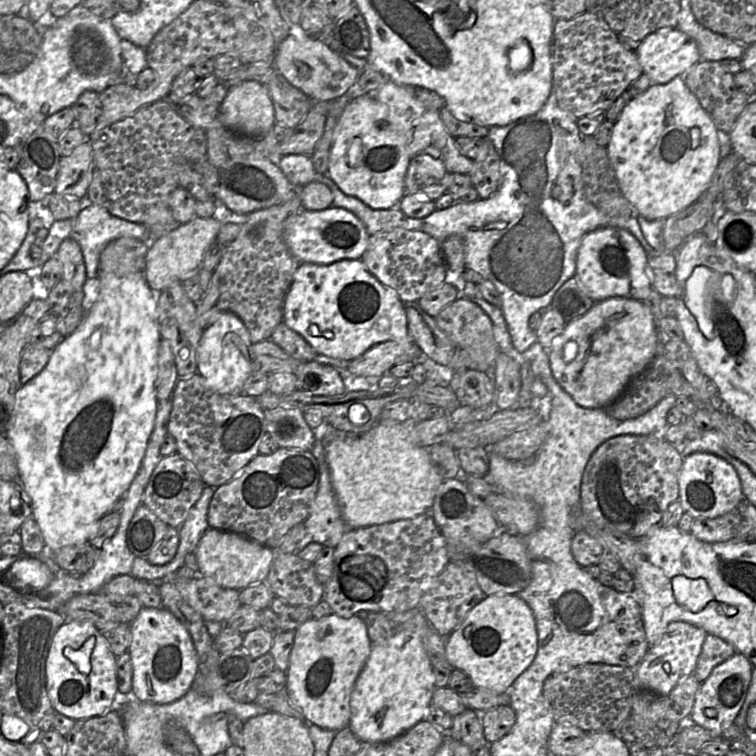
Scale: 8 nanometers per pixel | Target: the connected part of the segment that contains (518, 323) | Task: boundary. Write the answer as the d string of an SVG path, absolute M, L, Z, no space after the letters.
M551 92L544 106L535 114L520 118L505 126L489 127L488 139L494 145L501 159L503 182L499 190L487 199L462 202L436 209L424 218L411 218L399 208L372 209L356 197L345 194L327 174L318 173L311 156L305 154L283 155L278 167L295 186L318 181L327 185L333 193L333 206L344 208L355 214L366 227L369 235L388 232L395 228L425 232L439 242L451 236L458 236L465 243L465 266L473 269L491 281L499 292L501 308L484 298L470 299L490 317L493 335L500 351L512 356L519 363L520 353L537 342L535 331L529 327L530 316L543 308L549 308L554 294L576 272L576 256L583 237L601 227L617 227L630 232L642 245L648 256L666 251L662 238L665 219L649 220L639 215L635 217L615 217L603 213L585 197L582 181L582 135L577 120L558 105L555 93Z

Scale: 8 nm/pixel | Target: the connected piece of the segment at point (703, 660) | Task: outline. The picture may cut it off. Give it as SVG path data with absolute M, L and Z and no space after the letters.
M707 634L694 672L696 679L700 683L704 682L717 665L729 659L734 653L736 650L730 643Z

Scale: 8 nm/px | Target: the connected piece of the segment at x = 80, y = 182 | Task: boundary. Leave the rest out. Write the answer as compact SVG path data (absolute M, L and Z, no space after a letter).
M88 139L75 147L67 156L61 156L54 194L72 199L81 199L87 195L93 172L93 150Z

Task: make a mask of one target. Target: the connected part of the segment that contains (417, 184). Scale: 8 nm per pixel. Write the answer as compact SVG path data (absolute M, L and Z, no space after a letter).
M420 151L411 158L404 185L406 194L422 196L435 201L448 192L451 174L445 170L443 162L431 154Z

